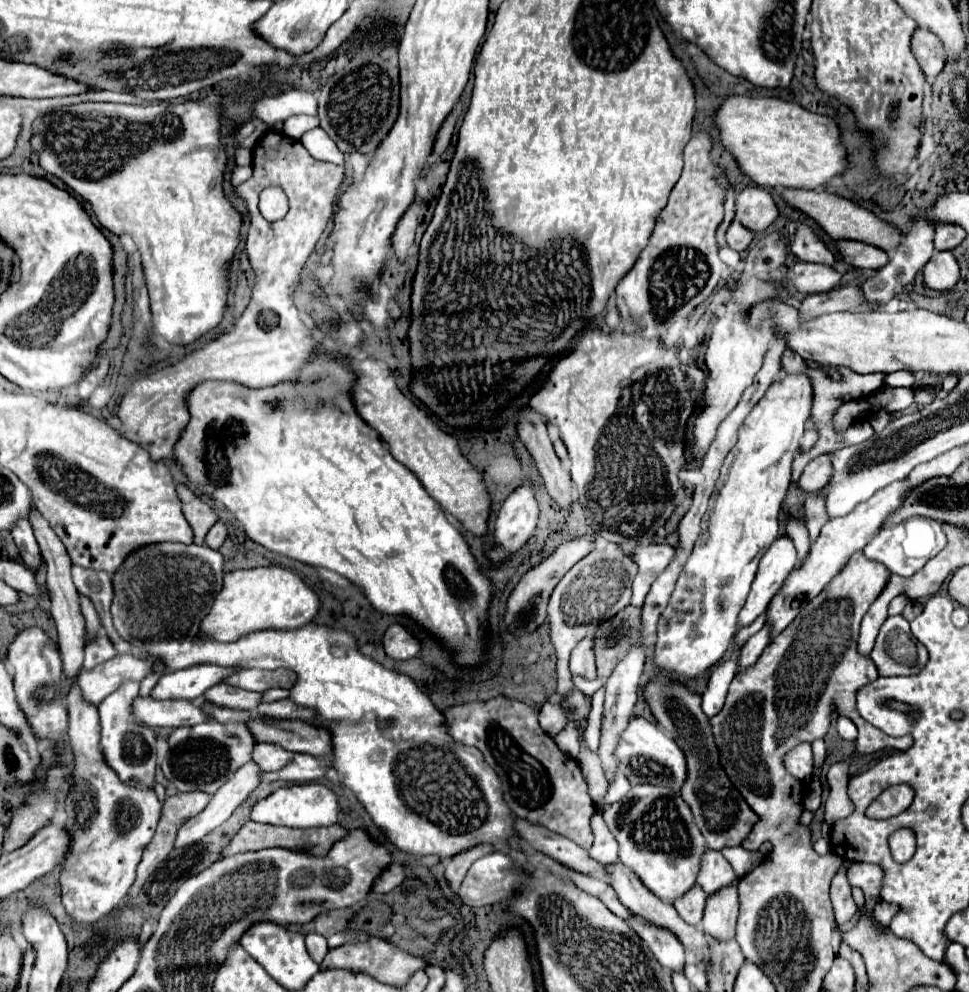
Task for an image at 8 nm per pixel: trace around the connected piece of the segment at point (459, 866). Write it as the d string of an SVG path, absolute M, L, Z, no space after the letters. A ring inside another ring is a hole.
M479 845L479 847L473 847L473 849L469 849L469 851L463 851L463 853L455 855L455 857L447 863L447 867L445 867L445 879L447 879L447 883L451 885L451 889L453 889L455 893L457 893L457 889L459 889L459 885L461 885L465 873L467 873L469 865L471 865L473 861L477 861L479 857L491 853L491 851L493 851L491 845Z

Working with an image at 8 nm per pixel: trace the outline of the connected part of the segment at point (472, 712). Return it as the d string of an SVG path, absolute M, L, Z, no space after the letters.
M499 695L489 701L453 705L441 713L449 735L463 745L477 747L499 775L503 799L507 799L507 805L515 815L543 825L549 831L575 841L583 849L591 849L593 831L589 819L595 811L595 803L587 793L581 767L573 757L559 751L555 741L541 729L535 709Z

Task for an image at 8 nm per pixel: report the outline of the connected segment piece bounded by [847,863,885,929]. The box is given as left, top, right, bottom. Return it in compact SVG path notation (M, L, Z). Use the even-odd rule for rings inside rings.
M855 863L849 869L847 877L849 877L849 885L851 887L861 887L863 893L865 893L865 909L867 909L865 915L873 921L875 927L885 929L873 917L873 909L881 901L879 889L881 889L881 883L883 883L883 867L881 865L871 865L871 863Z

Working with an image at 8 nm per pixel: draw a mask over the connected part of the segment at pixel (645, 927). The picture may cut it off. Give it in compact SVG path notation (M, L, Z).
M633 915L629 919L629 927L643 939L643 943L651 949L651 953L657 957L657 961L671 969L681 971L685 965L685 949L679 939L675 939L673 933L667 933L667 929L659 929L657 925L651 925L639 915Z

